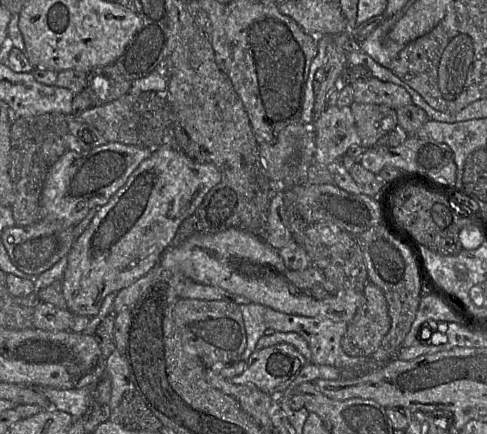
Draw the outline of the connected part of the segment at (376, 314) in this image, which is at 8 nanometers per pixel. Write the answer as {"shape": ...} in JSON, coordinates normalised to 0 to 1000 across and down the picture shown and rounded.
{"shape":[[[756,647],[745,668],[745,700],[715,744],[700,800],[721,823],[762,823],[801,751],[791,684],[772,657]]]}

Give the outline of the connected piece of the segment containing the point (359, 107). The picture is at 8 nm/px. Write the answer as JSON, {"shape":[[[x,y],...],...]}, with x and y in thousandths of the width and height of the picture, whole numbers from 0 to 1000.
{"shape":[[[725,235],[719,251],[729,274],[741,336],[756,343],[817,288],[813,253],[791,242]]]}

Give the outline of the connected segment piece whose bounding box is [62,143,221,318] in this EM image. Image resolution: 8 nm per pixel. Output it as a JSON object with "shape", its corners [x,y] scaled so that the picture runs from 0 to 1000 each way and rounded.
{"shape":[[[335,329],[326,339],[316,341],[308,362],[290,373],[283,387],[265,406],[259,422],[228,454],[224,465],[201,482],[199,493],[179,528],[152,555],[144,578],[136,588],[140,604],[127,638],[127,668],[138,696],[138,714],[146,717],[152,726],[189,733],[205,717],[211,694],[220,680],[240,675],[248,666],[261,664],[306,629],[324,611],[331,588],[349,567],[349,560],[374,512],[400,488],[423,447],[452,417],[452,396],[439,378],[402,373],[378,355],[370,343],[359,339],[353,329]]]}

